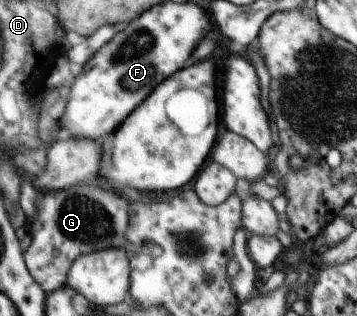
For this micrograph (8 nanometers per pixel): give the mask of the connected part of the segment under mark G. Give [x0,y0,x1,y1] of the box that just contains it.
[23,183,129,293]

